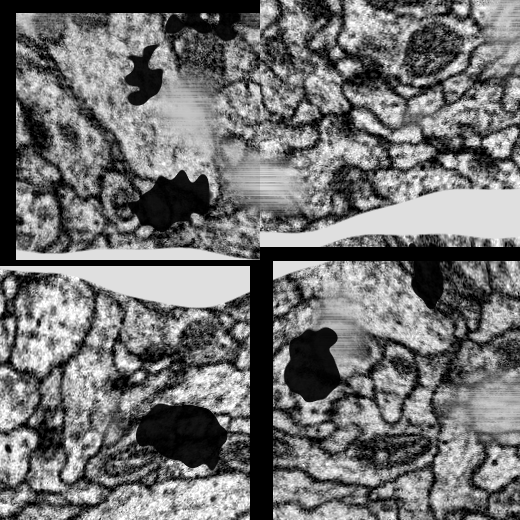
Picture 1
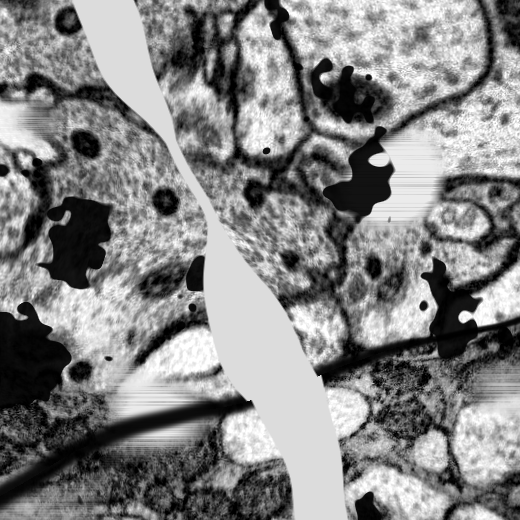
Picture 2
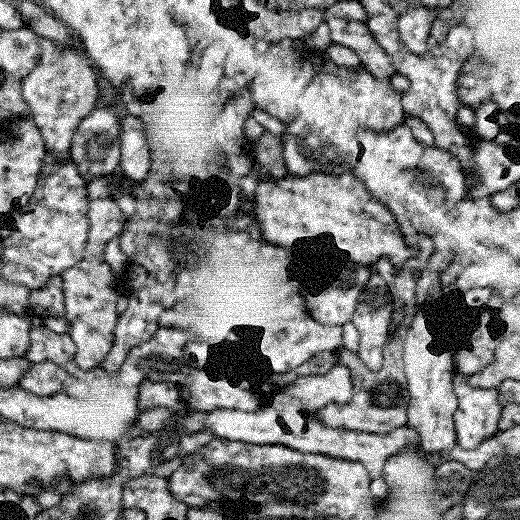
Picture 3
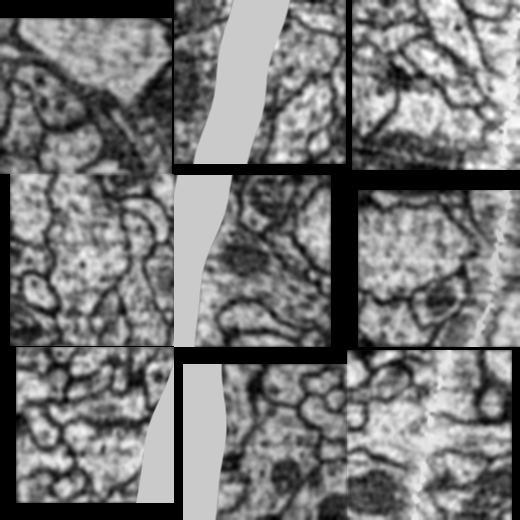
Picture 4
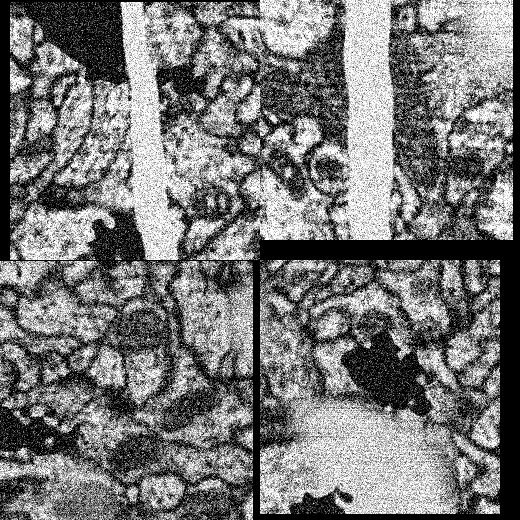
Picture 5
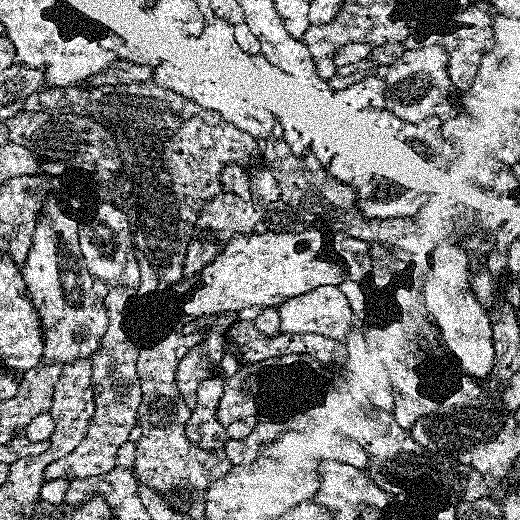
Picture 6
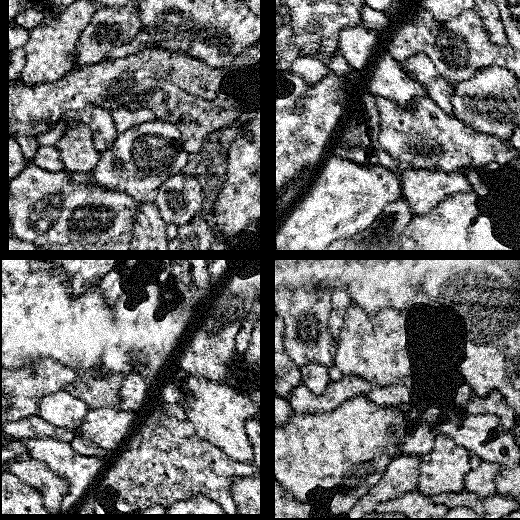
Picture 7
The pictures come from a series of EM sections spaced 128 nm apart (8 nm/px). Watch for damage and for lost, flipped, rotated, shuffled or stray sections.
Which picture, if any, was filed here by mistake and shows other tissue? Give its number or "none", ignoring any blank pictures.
2

